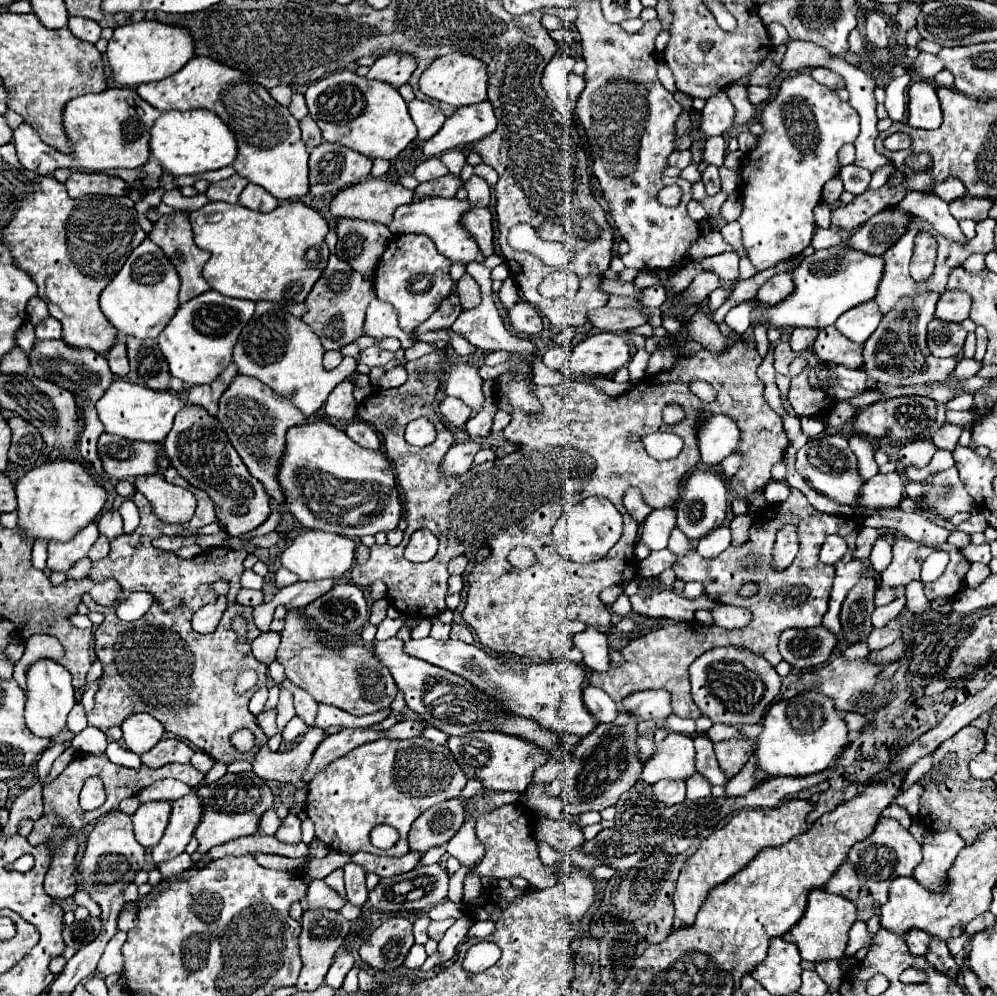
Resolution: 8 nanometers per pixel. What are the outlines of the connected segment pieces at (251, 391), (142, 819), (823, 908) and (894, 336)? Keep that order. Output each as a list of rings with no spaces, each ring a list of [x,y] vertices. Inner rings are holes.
[[[237,375],[219,401],[217,419],[223,425],[231,445],[247,465],[249,473],[265,487],[265,493],[269,497],[273,497],[279,505],[283,505],[285,493],[279,485],[277,475],[279,475],[279,463],[285,455],[285,443],[287,443],[285,435],[291,427],[307,423],[303,413],[289,399],[275,395],[275,391],[271,391],[271,387],[267,387],[259,379]]]
[[[151,801],[143,803],[137,809],[137,813],[133,815],[135,837],[145,849],[151,849],[161,841],[165,827],[169,823],[169,813],[171,813],[169,801]]]
[[[815,889],[809,893],[803,921],[799,921],[791,931],[787,931],[783,939],[797,945],[803,961],[821,963],[829,959],[841,959],[847,945],[847,933],[853,923],[855,923],[855,905],[851,901],[843,899],[841,895],[831,895],[823,889]]]
[[[931,291],[913,293],[897,301],[897,305],[881,319],[877,331],[865,343],[863,357],[865,357],[865,371],[869,377],[873,377],[879,383],[895,387],[913,387],[913,385],[945,381],[945,377],[955,369],[957,359],[933,357],[923,335],[923,325],[933,319],[937,301],[939,293]]]

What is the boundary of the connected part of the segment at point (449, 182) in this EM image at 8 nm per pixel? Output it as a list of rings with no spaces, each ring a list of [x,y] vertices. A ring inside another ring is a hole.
[[[451,173],[445,175],[443,179],[421,183],[415,189],[415,199],[413,201],[419,201],[423,197],[455,197],[455,193],[457,193],[457,189],[459,189],[461,183],[463,181],[459,177],[453,177]]]

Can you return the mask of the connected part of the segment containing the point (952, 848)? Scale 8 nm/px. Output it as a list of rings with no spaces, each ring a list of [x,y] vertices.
[[[955,831],[925,833],[923,861],[919,863],[919,867],[915,867],[913,877],[925,889],[941,893],[943,887],[947,885],[947,871],[963,847],[965,843]]]

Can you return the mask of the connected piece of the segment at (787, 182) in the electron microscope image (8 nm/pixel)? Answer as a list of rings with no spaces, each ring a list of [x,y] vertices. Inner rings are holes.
[[[792,73],[781,85],[775,101],[767,103],[761,113],[761,123],[767,129],[767,135],[759,137],[757,147],[747,153],[741,177],[743,177],[743,213],[739,217],[743,229],[743,247],[751,263],[763,271],[771,269],[783,259],[797,257],[809,243],[815,231],[813,209],[821,201],[821,189],[825,181],[839,175],[837,153],[845,143],[851,143],[859,135],[859,115],[847,103],[841,101],[825,85],[817,83],[813,77],[803,73]]]

